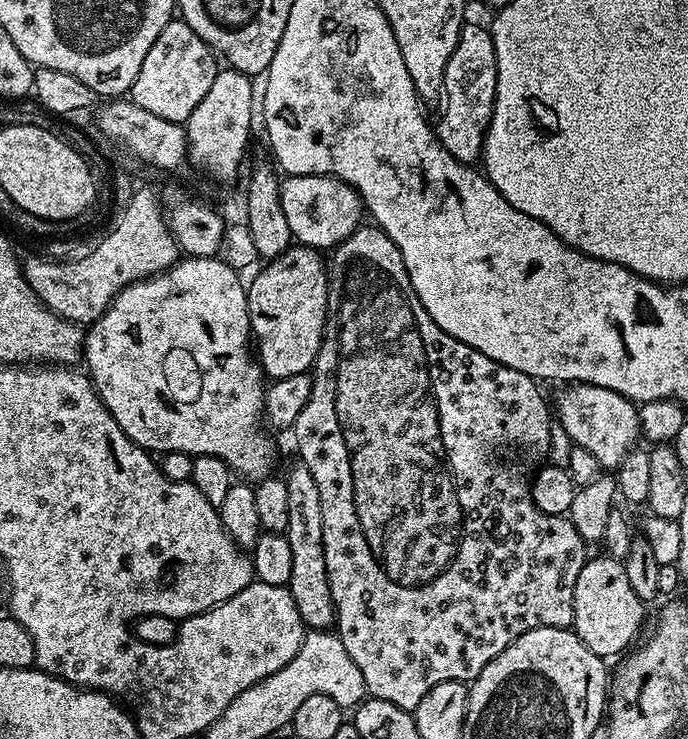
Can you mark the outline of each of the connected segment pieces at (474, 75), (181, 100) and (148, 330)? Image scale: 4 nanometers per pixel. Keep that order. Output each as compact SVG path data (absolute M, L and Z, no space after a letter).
M465 22L460 31L458 44L454 54L450 54L450 62L446 62L446 74L444 75L444 90L442 93L442 105L440 121L435 121L434 131L442 146L454 154L456 160L463 164L475 165L481 159L484 150L484 135L488 132L492 107L496 97L496 55L492 42L491 31L480 24Z
M183 18L171 20L162 34L158 34L154 46L150 46L150 54L146 54L142 70L138 70L138 78L134 78L130 93L132 103L175 124L187 122L190 114L194 114L194 106L206 98L218 71L216 56L208 47L209 41L194 34Z
M194 256L191 258L181 259L179 262L172 265L171 268L165 270L165 272L160 272L156 276L150 276L146 280L138 280L135 284L131 284L128 288L124 288L120 291L117 296L112 299L111 304L104 313L102 313L99 318L97 318L95 324L91 325L84 333L84 351L82 353L83 363L88 363L88 368L86 367L87 375L90 377L92 385L96 388L96 393L100 396L100 401L106 406L106 410L110 410L110 414L114 418L114 422L118 422L118 426L122 426L122 430L133 440L133 442L147 450L149 453L157 454L156 452L185 452L188 458L194 456L201 456L202 454L210 454L211 456L217 456L222 458L231 467L233 473L237 477L243 478L248 482L259 482L265 478L271 477L272 463L276 460L276 452L272 449L272 440L267 436L266 433L260 429L260 420L262 424L262 417L264 416L264 394L266 391L266 377L258 363L257 357L254 355L253 345L250 343L250 337L252 336L252 327L250 326L250 314L248 313L248 289L246 287L245 281L240 281L242 278L241 273L236 271L230 265L225 264L220 258L213 258L210 256Z

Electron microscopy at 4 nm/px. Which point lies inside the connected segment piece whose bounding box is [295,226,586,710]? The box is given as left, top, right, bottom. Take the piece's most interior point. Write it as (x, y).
(423, 594)

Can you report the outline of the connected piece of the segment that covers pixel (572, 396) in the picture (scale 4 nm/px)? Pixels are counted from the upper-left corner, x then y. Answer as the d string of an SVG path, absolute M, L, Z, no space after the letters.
M569 383L554 400L554 416L577 448L590 450L606 470L619 467L621 461L635 449L640 435L640 413L637 405L614 390L593 384Z

